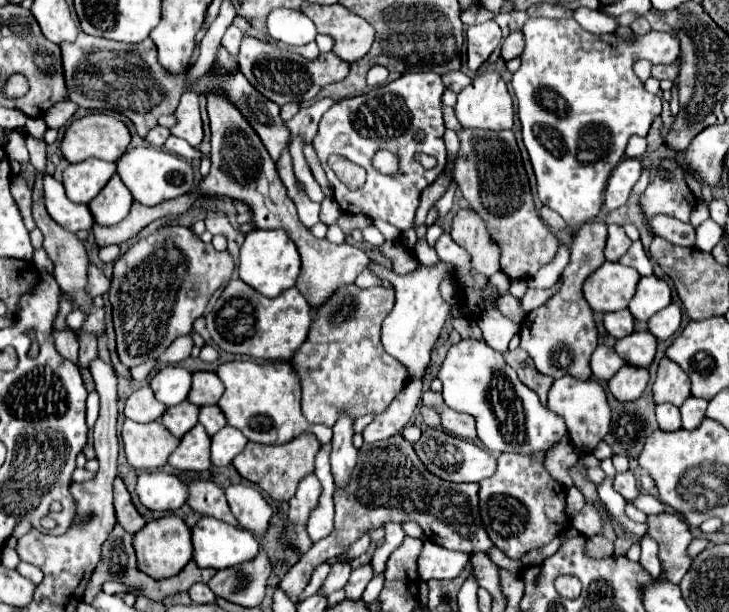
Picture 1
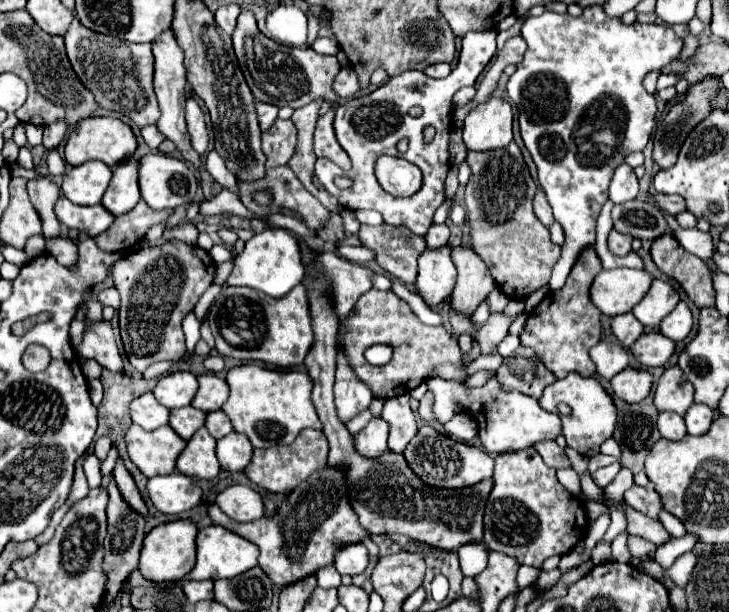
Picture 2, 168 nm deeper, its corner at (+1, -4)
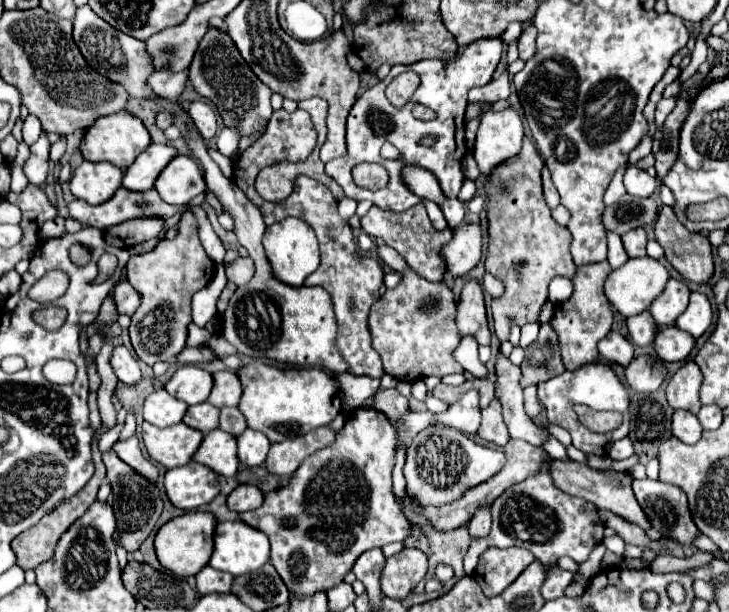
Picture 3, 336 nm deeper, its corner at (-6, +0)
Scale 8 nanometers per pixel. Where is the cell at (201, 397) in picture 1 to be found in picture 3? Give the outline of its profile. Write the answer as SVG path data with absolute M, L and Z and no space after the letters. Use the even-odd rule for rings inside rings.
M223 370L223 372L215 372L213 380L215 380L215 384L213 384L209 402L217 408L237 406L241 400L241 394L243 394L243 388L241 388L237 374L231 370Z

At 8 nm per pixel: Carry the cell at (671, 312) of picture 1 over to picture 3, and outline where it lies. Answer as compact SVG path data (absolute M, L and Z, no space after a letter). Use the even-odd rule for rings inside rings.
M693 292L687 310L677 318L675 326L699 338L711 326L711 322L713 322L713 308L709 298L701 292Z

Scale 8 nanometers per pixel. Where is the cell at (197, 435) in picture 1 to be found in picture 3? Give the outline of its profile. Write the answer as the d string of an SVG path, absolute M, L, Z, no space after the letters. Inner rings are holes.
M221 428L211 430L209 434L205 434L193 460L209 466L219 476L235 476L239 470L235 436L223 432Z

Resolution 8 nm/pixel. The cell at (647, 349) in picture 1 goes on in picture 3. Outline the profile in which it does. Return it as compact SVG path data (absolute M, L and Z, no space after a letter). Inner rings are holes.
M663 326L655 338L655 352L663 362L683 362L695 348L695 338L677 326Z

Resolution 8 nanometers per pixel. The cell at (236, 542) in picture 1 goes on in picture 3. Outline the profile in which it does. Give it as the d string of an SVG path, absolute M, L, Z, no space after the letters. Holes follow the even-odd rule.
M221 522L215 528L215 550L209 566L233 576L249 574L269 562L269 538L257 528L235 522Z

